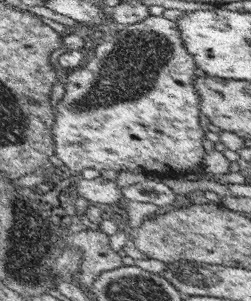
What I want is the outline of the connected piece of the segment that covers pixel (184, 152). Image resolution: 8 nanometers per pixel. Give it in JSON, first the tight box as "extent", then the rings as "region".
{"extent":[53,16,205,179],"region":[[[148,16],[146,19],[142,21],[136,22],[132,25],[126,25],[123,27],[119,27],[114,35],[109,36],[104,39],[104,42],[98,44],[96,49],[94,50],[94,56],[87,59],[84,65],[79,68],[74,68],[69,71],[68,83],[65,85],[65,95],[62,95],[62,98],[57,102],[56,111],[58,111],[58,115],[55,116],[55,122],[53,125],[53,139],[54,139],[54,157],[60,159],[62,163],[67,163],[68,167],[72,168],[72,171],[84,171],[84,169],[88,169],[88,167],[96,168],[96,171],[116,171],[116,173],[120,173],[120,171],[124,171],[124,169],[130,169],[130,171],[136,171],[136,173],[146,173],[153,174],[156,178],[164,179],[167,175],[174,173],[186,173],[186,170],[192,170],[192,167],[199,167],[200,163],[202,163],[202,159],[204,157],[204,147],[202,146],[202,141],[205,139],[204,130],[202,130],[202,125],[200,125],[200,94],[196,92],[196,86],[194,86],[194,75],[198,72],[198,68],[194,63],[194,59],[190,53],[188,53],[184,41],[182,37],[180,37],[180,31],[178,31],[178,23],[177,21],[172,21],[167,19],[164,16]]]}

